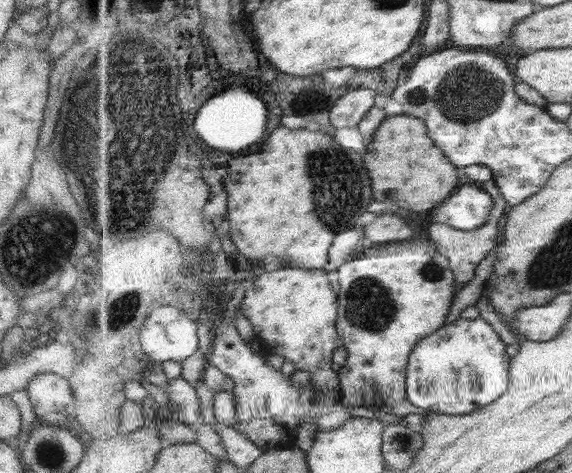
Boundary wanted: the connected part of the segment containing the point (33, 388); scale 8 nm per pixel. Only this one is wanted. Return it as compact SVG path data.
M50 372L39 373L30 378L25 390L39 422L75 428L73 391L67 378Z

